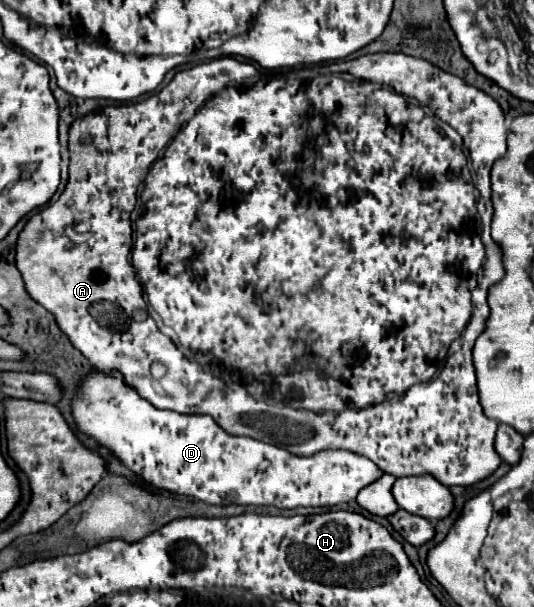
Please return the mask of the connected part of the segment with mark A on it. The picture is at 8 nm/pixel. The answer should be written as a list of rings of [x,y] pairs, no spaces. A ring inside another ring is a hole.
[[[378,52],[378,54],[360,56],[360,58],[354,58],[354,60],[334,62],[334,64],[332,64],[332,70],[334,70],[334,72],[348,72],[348,74],[360,78],[360,80],[344,80],[344,78],[338,78],[336,74],[328,74],[328,76],[320,76],[320,74],[318,74],[318,76],[314,76],[312,80],[300,80],[300,78],[290,78],[290,76],[278,76],[278,78],[270,78],[270,80],[258,80],[258,82],[252,84],[252,88],[250,88],[250,84],[240,84],[240,86],[226,88],[228,82],[240,82],[244,78],[257,74],[257,70],[254,68],[254,64],[238,62],[236,58],[223,56],[216,58],[216,60],[210,60],[210,62],[200,63],[194,66],[194,68],[184,70],[184,72],[178,72],[166,88],[162,88],[160,92],[152,94],[152,96],[146,98],[146,100],[138,100],[138,102],[130,102],[130,104],[120,104],[120,106],[106,106],[106,108],[102,108],[102,110],[96,110],[94,114],[88,114],[88,116],[84,116],[84,118],[74,120],[74,124],[70,126],[70,136],[68,136],[68,152],[70,152],[70,178],[68,178],[68,184],[66,184],[64,192],[60,194],[60,198],[58,198],[56,202],[48,204],[44,210],[40,210],[38,214],[30,216],[30,220],[26,222],[26,226],[24,226],[24,230],[20,232],[18,242],[16,242],[16,266],[18,266],[20,274],[22,274],[26,292],[32,296],[32,300],[36,300],[40,306],[44,306],[48,312],[54,314],[54,318],[56,318],[56,322],[58,322],[58,328],[68,336],[68,340],[72,342],[72,346],[74,346],[76,350],[80,350],[80,352],[88,358],[88,362],[90,362],[94,368],[108,368],[108,372],[110,372],[110,370],[122,372],[124,380],[128,380],[128,384],[132,384],[134,388],[138,388],[140,396],[144,396],[144,398],[146,398],[150,404],[154,404],[156,408],[170,408],[170,410],[176,410],[176,412],[198,412],[198,414],[208,414],[208,416],[212,416],[212,418],[216,420],[216,424],[218,424],[220,428],[224,428],[228,434],[250,436],[250,438],[256,438],[256,440],[262,440],[262,442],[270,442],[270,444],[276,444],[276,446],[282,446],[282,448],[290,448],[290,452],[296,454],[296,456],[312,456],[312,454],[316,454],[316,452],[320,452],[320,450],[344,448],[344,450],[350,450],[350,452],[356,452],[356,454],[362,454],[362,456],[370,458],[382,472],[392,474],[392,476],[396,476],[396,478],[400,478],[400,476],[422,476],[422,474],[430,474],[430,476],[434,476],[434,478],[436,478],[440,484],[444,484],[444,486],[470,486],[470,484],[474,484],[474,482],[484,480],[486,476],[490,476],[490,474],[500,466],[500,462],[502,462],[500,456],[498,456],[498,452],[494,450],[494,436],[496,436],[496,426],[498,426],[498,422],[492,420],[492,418],[486,418],[484,412],[482,412],[482,406],[480,406],[480,402],[478,402],[476,376],[474,376],[476,372],[474,372],[474,366],[472,366],[472,344],[464,342],[464,332],[466,332],[468,322],[470,322],[470,316],[472,316],[472,290],[476,288],[476,276],[478,276],[478,270],[480,270],[482,260],[484,260],[484,256],[486,256],[484,246],[488,248],[488,256],[486,256],[486,262],[484,262],[484,276],[480,276],[480,282],[498,282],[498,278],[502,278],[502,260],[500,260],[500,248],[498,248],[498,244],[490,238],[490,220],[492,220],[490,188],[488,188],[488,200],[480,200],[480,216],[478,216],[476,200],[480,198],[480,192],[476,190],[476,186],[474,186],[474,182],[472,182],[472,176],[470,176],[470,172],[468,172],[466,156],[462,154],[462,148],[460,148],[458,144],[454,144],[454,142],[446,136],[446,132],[444,132],[440,120],[444,120],[446,124],[450,124],[450,126],[462,136],[464,146],[472,152],[472,162],[474,162],[476,176],[490,176],[492,164],[494,164],[498,158],[502,158],[502,156],[506,154],[504,112],[502,112],[502,108],[498,106],[498,102],[496,102],[494,98],[490,98],[490,96],[484,94],[482,90],[478,90],[478,88],[466,84],[462,78],[452,76],[452,74],[448,74],[448,72],[436,68],[434,64],[430,64],[430,62],[424,60],[424,58],[412,58],[412,56],[396,54],[396,52],[394,52],[394,54]],[[412,98],[416,98],[418,102],[422,102],[422,104],[428,106],[428,108],[420,106],[420,104],[418,104],[416,100],[412,100]],[[488,132],[492,132],[492,134],[502,134],[502,136],[500,136],[500,138],[498,138],[498,136],[496,136],[496,138],[494,138],[494,136],[490,138],[490,136],[486,136]],[[164,146],[166,146],[164,154],[156,160],[160,150],[162,150]],[[146,174],[148,174],[148,182],[146,182],[146,188],[144,188],[144,194],[146,194],[146,196],[142,194],[142,206],[139,207],[136,205],[135,209],[132,211],[134,204],[136,204],[136,190],[138,190],[138,184],[144,180]],[[130,212],[132,212],[131,217],[138,217],[138,220],[136,220],[136,233],[133,233],[133,238],[136,237],[134,250],[132,250],[132,222],[130,222]],[[68,222],[80,222],[80,226],[84,226],[86,230],[94,230],[94,236],[92,236],[86,244],[74,246],[74,244],[68,242],[68,238],[64,236],[64,226],[66,226]],[[130,250],[132,250],[132,254],[134,254],[134,268],[136,268],[136,274],[142,278],[142,288],[144,288],[144,292],[146,292],[146,298],[148,298],[150,306],[162,316],[162,322],[164,322],[166,326],[170,326],[170,328],[178,334],[180,344],[188,350],[188,354],[190,354],[190,358],[192,358],[194,362],[198,362],[198,364],[212,364],[212,362],[216,362],[218,376],[214,376],[212,372],[206,372],[202,366],[196,366],[194,362],[190,362],[190,360],[172,344],[172,340],[160,332],[160,328],[156,326],[156,322],[154,322],[150,316],[146,316],[146,320],[136,320],[136,318],[134,318],[136,312],[146,310],[146,302],[144,302],[144,298],[142,298],[144,292],[142,292],[142,288],[140,288],[140,282],[138,282],[138,278],[136,278],[136,274],[134,274],[134,268],[132,268],[132,264],[130,264]],[[152,362],[162,362],[164,374],[158,376],[158,374],[148,372],[148,368],[152,368]]]

